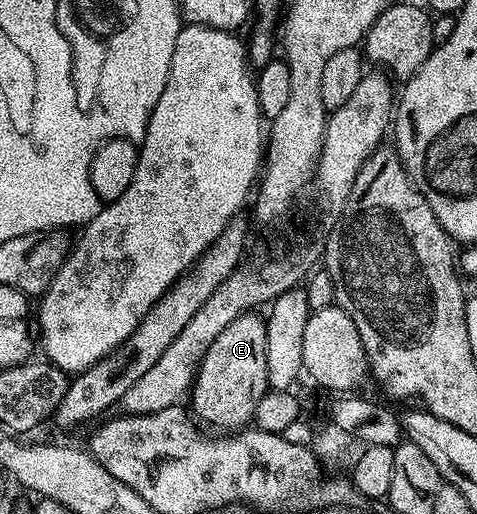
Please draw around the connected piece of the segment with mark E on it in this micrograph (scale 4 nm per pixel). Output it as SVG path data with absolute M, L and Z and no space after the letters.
M243 312L232 320L227 327L214 339L207 352L197 364L196 377L193 380L194 394L193 417L199 423L207 422L215 426L218 432L238 432L251 425L254 410L266 393L266 318L258 312Z

